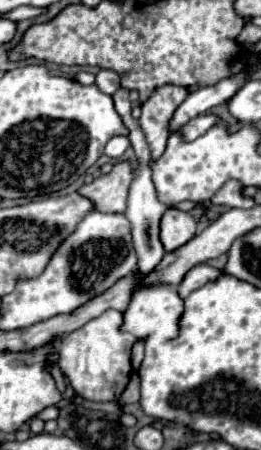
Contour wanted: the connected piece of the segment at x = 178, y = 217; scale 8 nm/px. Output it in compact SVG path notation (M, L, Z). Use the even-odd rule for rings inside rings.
M175 207L169 209L161 219L161 241L165 251L171 253L185 245L195 235L195 229L197 223L189 213Z

